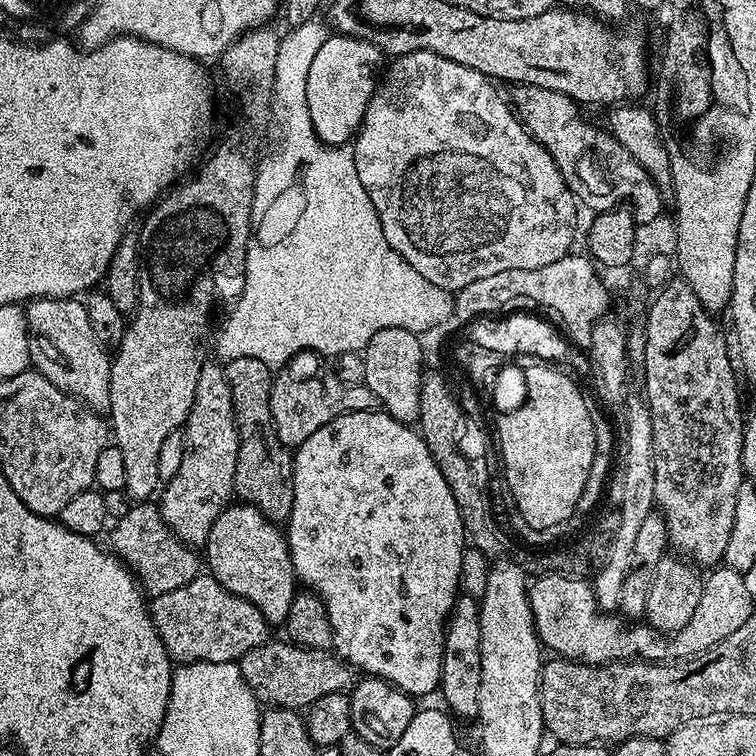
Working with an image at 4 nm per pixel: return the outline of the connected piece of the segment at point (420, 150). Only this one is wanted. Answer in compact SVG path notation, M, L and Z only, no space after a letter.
M411 52L395 57L389 64L392 65L386 70L384 68L379 77L360 128L350 144L354 154L354 170L358 170L358 179L362 182L366 194L370 194L370 202L374 202L374 210L386 234L386 242L390 242L396 253L406 262L410 262L410 266L414 266L414 270L418 270L422 278L453 294L470 286L470 282L478 282L478 278L502 274L502 270L538 270L559 265L563 261L560 259L571 250L572 239L576 236L578 201L566 186L551 154L528 133L528 129L521 124L510 107L509 101L505 97L503 100L492 89L493 81L470 66L450 62L450 58L442 58L433 52Z

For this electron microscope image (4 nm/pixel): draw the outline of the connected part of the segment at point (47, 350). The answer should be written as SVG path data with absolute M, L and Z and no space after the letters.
M41 298L27 305L24 317L28 323L28 359L35 371L41 372L58 390L77 397L97 414L107 413L110 406L110 370L112 361L106 348L90 330L85 305L76 298Z

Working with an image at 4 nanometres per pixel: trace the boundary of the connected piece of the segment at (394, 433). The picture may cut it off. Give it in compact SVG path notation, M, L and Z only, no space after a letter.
M383 410L347 412L326 422L322 430L314 430L314 434L310 434L310 438L306 438L306 442L302 442L300 447L295 449L292 458L292 477L294 510L286 522L292 568L296 571L297 581L305 589L315 592L326 606L335 655L348 661L365 677L389 680L393 686L401 688L406 695L413 698L428 696L432 691L435 693L440 686L444 629L448 626L448 615L456 605L456 598L460 592L460 571L462 554L466 547L466 533L462 518L458 514L458 502L454 502L454 494L450 486L446 486L446 478L442 478L442 470L438 470L430 450L426 450L426 442L420 437L419 431L415 427L398 422Z

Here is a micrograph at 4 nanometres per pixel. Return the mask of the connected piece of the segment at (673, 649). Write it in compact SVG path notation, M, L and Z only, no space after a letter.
M716 566L709 572L712 573L703 577L704 589L698 610L694 610L690 622L686 622L682 630L669 636L656 632L644 622L627 628L619 615L601 612L587 580L550 575L535 577L528 590L528 601L541 645L557 657L581 664L613 664L616 660L675 662L718 646L722 638L730 638L754 611L752 592L744 581L747 580L745 573L727 566Z

